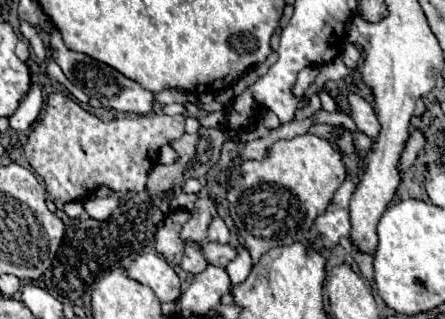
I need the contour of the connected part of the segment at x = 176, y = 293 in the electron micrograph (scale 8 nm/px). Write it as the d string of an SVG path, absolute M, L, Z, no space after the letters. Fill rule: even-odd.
M141 254L137 256L131 266L127 268L127 274L149 286L159 302L175 302L181 296L181 282L171 264L165 262L165 258L157 254Z

